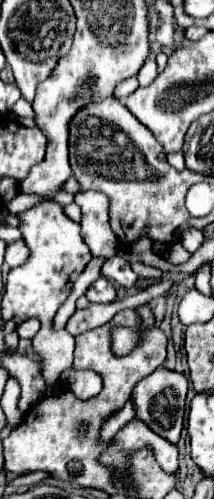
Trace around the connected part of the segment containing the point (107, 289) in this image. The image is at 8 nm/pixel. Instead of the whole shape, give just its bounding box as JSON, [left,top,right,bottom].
[86,276,116,304]

